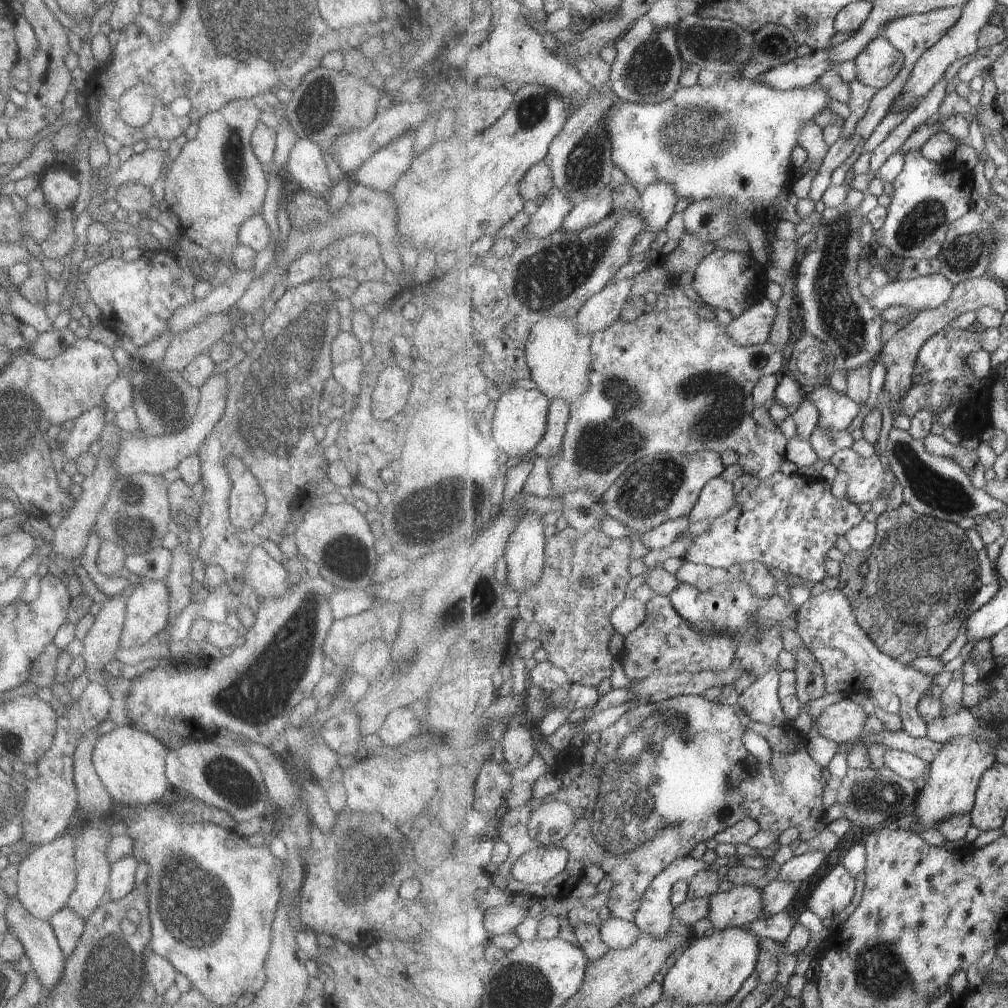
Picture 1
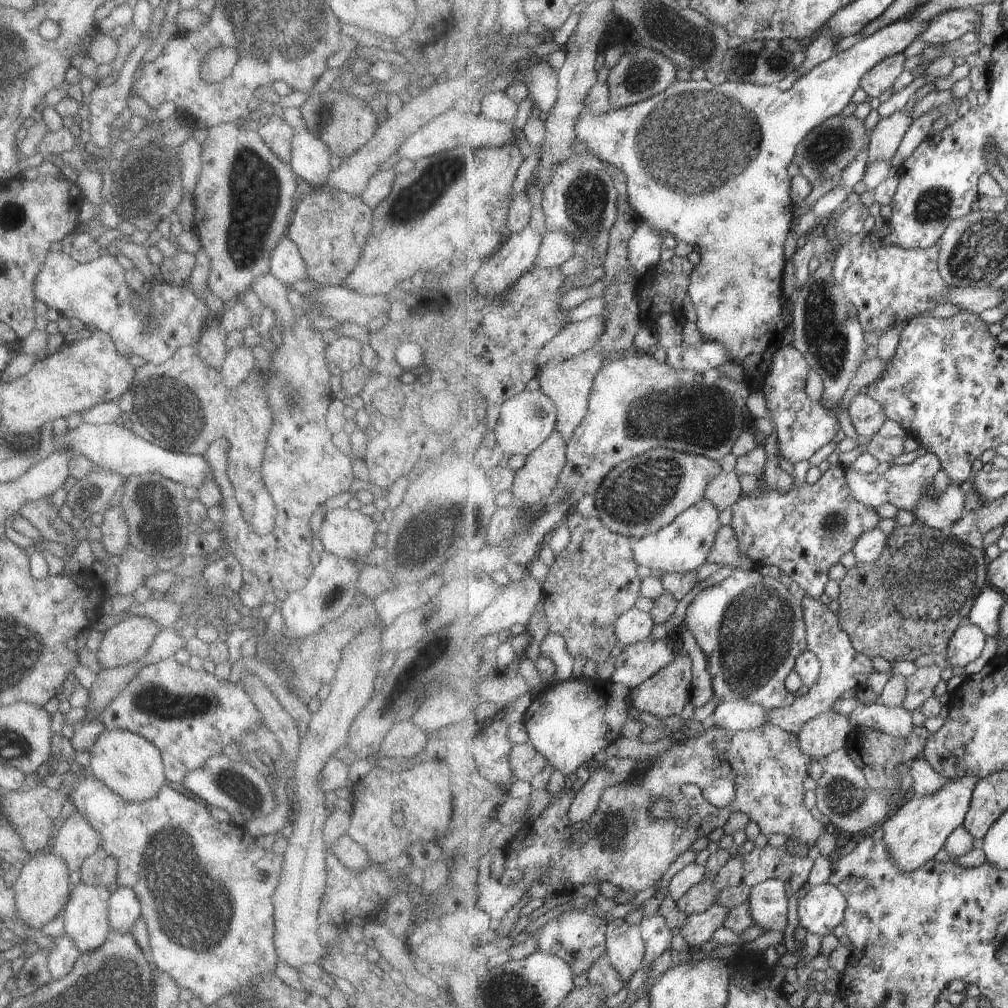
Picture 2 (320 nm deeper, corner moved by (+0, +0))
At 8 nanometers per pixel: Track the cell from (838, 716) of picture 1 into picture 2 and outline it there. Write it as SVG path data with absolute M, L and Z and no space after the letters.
M833 710L824 712L804 724L798 734L801 750L815 761L823 763L832 752L847 744L853 728L849 716Z

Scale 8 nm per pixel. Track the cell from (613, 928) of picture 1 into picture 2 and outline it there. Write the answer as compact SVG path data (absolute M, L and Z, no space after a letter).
M613 919L609 920L606 933L608 938L608 959L627 983L639 969L644 968L646 942L643 938L640 925L631 925L629 922L625 922L624 919Z

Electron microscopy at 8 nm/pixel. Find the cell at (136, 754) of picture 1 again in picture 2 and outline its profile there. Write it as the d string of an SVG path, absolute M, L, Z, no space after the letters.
M103 730L88 748L87 774L104 784L111 792L129 802L144 801L155 796L165 784L160 751L141 735L123 730Z

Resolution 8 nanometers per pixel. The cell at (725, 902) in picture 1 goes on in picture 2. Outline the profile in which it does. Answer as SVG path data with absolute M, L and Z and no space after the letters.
M715 903L704 913L689 915L685 926L679 929L680 936L690 949L699 947L724 926L729 911L728 908Z

